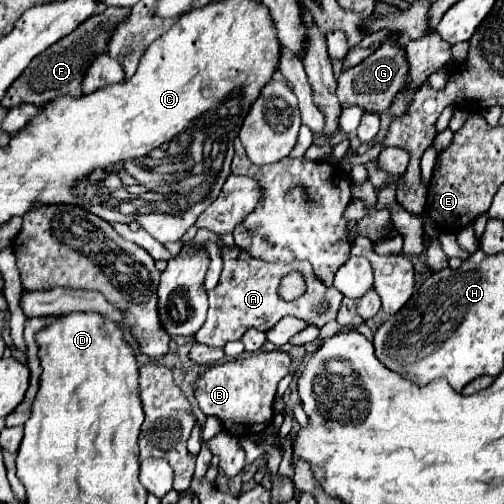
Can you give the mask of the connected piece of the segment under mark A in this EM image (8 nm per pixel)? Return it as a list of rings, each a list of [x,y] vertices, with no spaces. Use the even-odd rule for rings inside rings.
[[[226,246],[222,250],[222,260],[224,260],[224,270],[220,276],[220,282],[214,286],[214,290],[208,290],[208,302],[210,302],[208,320],[194,336],[198,344],[206,344],[210,348],[224,348],[226,342],[240,340],[244,332],[250,328],[256,328],[260,332],[274,328],[274,324],[288,314],[304,320],[306,324],[322,328],[326,322],[334,320],[340,310],[340,304],[344,298],[342,292],[336,288],[326,288],[316,278],[310,262],[306,260],[304,262],[300,260],[298,262],[262,262],[260,258],[246,254],[246,250],[238,250],[238,246]],[[292,270],[300,270],[304,274],[308,290],[302,298],[294,302],[284,302],[278,296],[278,286],[280,286],[280,280]],[[324,298],[330,300],[330,310],[324,316],[318,316],[312,312],[312,308]]]

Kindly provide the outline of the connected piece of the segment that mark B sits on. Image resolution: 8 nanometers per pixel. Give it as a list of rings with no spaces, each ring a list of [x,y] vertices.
[[[254,352],[242,360],[230,360],[224,364],[210,366],[208,372],[204,372],[202,376],[196,378],[194,396],[198,400],[200,410],[206,416],[216,416],[222,422],[226,432],[230,432],[238,438],[244,438],[248,434],[260,434],[272,422],[272,414],[274,414],[272,406],[274,406],[276,386],[288,372],[290,372],[290,356],[286,352]]]

